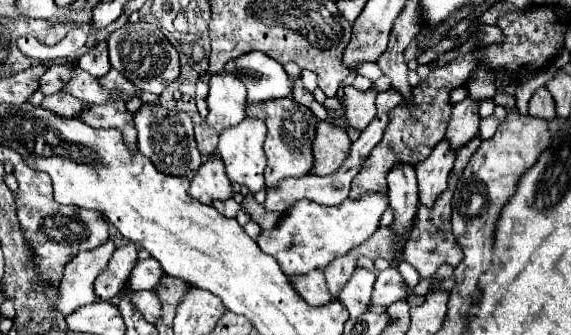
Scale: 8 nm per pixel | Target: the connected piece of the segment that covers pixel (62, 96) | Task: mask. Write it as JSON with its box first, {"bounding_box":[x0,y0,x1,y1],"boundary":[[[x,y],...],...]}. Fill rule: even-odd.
{"bounding_box":[41,92,87,116],"boundary":[[[57,92],[57,94],[53,94],[53,96],[45,96],[43,102],[41,102],[41,106],[47,108],[47,110],[57,112],[59,116],[77,116],[79,112],[85,110],[87,104],[83,104],[81,100],[77,100],[77,98],[71,96],[71,94]]]}

